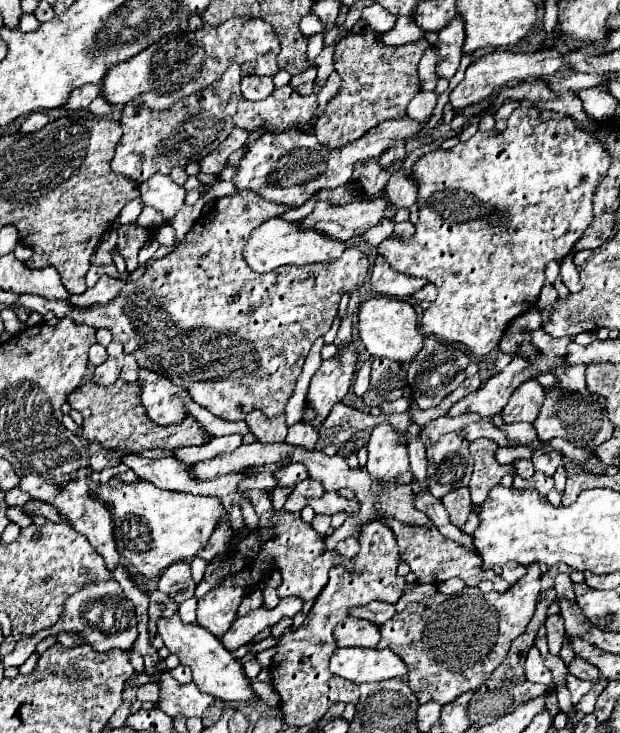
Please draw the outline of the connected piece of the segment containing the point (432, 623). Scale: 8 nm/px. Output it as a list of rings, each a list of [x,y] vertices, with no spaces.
[[[531,564],[527,574],[505,594],[495,590],[479,596],[445,596],[437,592],[423,602],[409,604],[403,612],[381,624],[377,648],[393,650],[407,666],[407,682],[419,704],[435,700],[445,706],[463,692],[479,688],[505,660],[511,642],[521,636],[533,618],[537,594],[541,590],[539,564]]]

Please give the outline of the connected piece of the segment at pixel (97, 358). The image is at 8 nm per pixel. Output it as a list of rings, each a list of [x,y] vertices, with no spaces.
[[[93,344],[91,350],[89,350],[89,362],[91,362],[93,366],[99,366],[99,364],[105,362],[105,360],[107,360],[107,350],[105,350],[105,346]]]

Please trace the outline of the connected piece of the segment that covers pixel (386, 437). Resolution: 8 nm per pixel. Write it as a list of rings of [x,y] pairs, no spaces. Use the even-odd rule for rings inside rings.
[[[383,422],[373,428],[373,434],[367,442],[369,462],[367,472],[373,474],[373,478],[383,480],[383,484],[389,482],[411,482],[413,476],[405,476],[409,472],[409,454],[407,446],[399,442],[399,432],[389,422]]]

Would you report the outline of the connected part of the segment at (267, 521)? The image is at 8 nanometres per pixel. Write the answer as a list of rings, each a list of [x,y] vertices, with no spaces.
[[[251,490],[249,502],[253,504],[259,516],[259,526],[253,530],[239,532],[231,540],[227,548],[231,570],[219,586],[211,588],[199,600],[197,608],[197,624],[209,630],[217,638],[221,638],[227,632],[227,628],[237,620],[237,608],[241,604],[243,594],[249,590],[249,586],[259,584],[259,580],[267,570],[279,570],[283,574],[283,584],[279,586],[279,598],[299,596],[303,600],[315,600],[321,594],[321,588],[325,588],[329,580],[329,570],[335,568],[337,564],[353,572],[353,560],[337,554],[335,550],[333,552],[327,550],[323,536],[317,534],[311,528],[311,524],[305,524],[299,512],[275,510],[271,504],[271,496],[263,490]]]

